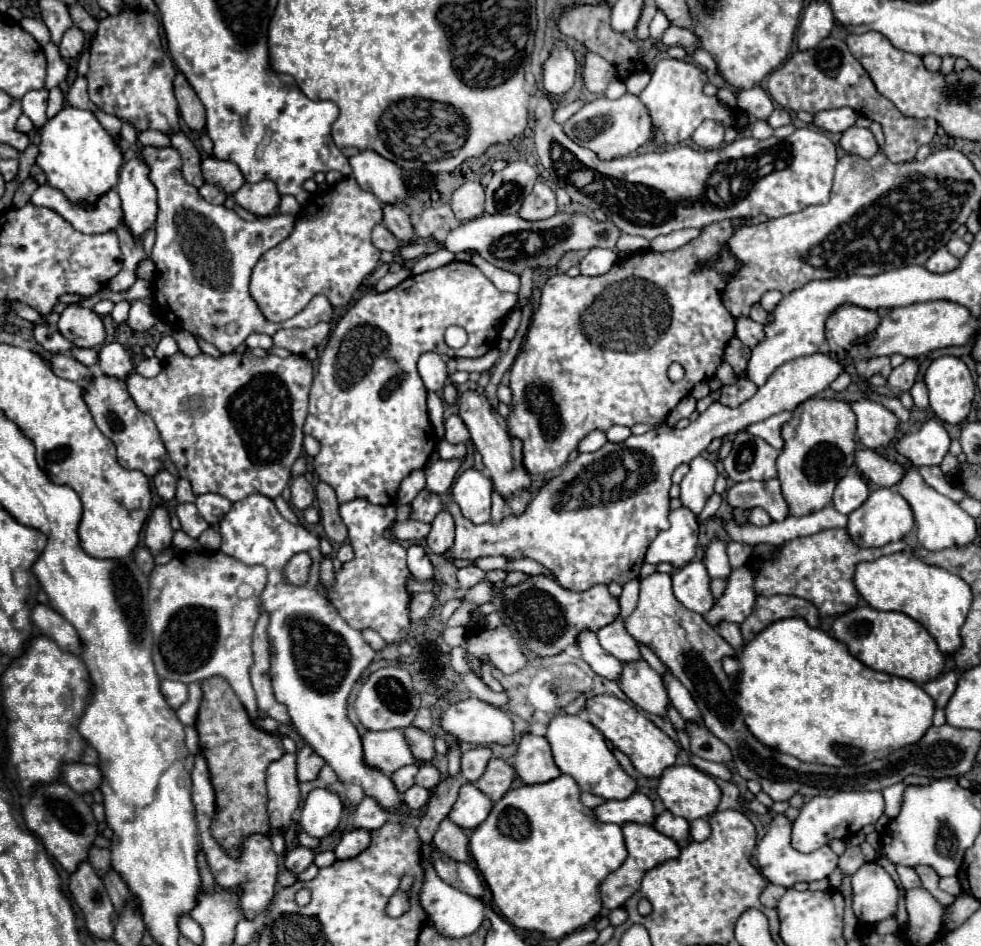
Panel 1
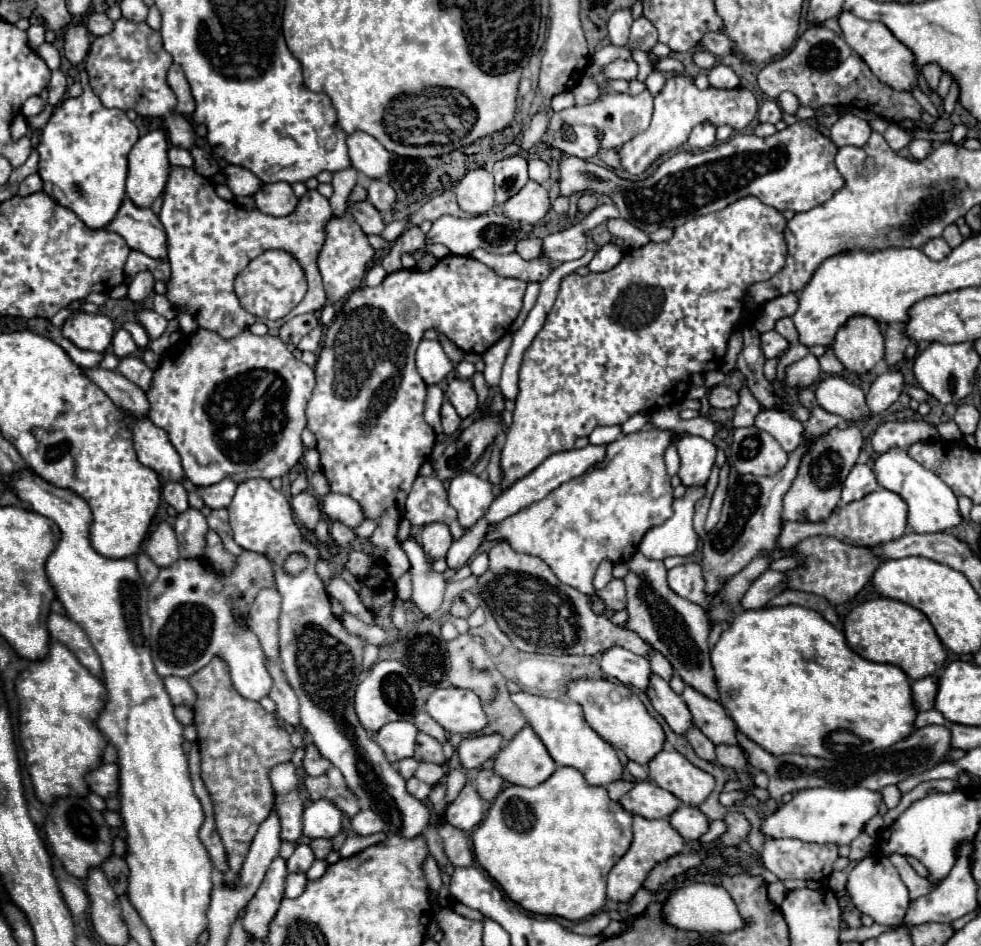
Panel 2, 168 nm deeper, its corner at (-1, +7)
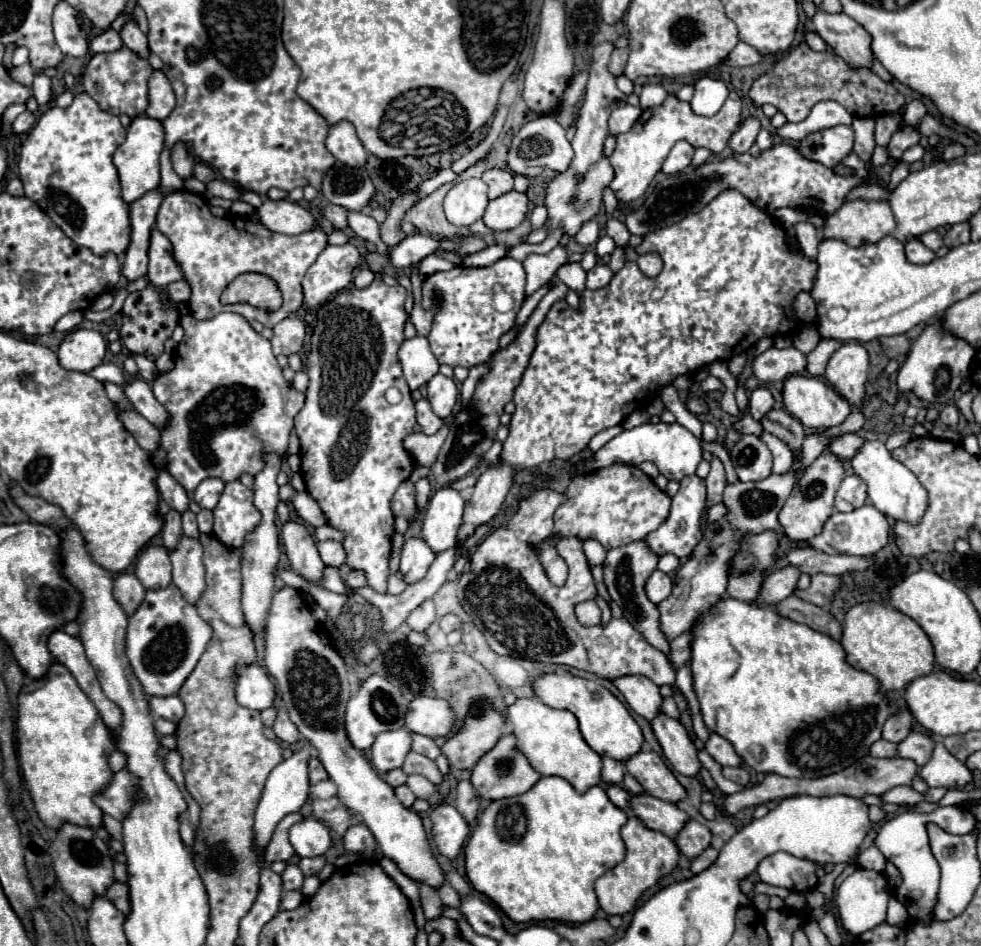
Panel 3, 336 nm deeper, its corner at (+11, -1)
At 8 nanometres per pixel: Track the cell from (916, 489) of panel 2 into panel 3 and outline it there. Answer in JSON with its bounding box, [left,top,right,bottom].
[851,440,927,522]

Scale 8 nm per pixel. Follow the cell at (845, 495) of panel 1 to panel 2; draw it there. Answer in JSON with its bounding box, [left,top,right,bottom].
[841,464,877,504]

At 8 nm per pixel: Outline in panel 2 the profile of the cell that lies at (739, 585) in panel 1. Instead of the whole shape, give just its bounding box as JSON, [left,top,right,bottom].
[741,570,785,610]

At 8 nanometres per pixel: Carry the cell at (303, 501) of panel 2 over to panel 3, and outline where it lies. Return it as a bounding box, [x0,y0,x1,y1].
[281,520,325,584]

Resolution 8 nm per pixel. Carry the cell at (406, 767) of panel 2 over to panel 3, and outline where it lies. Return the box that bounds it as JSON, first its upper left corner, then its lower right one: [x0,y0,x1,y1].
[383,770,407,788]

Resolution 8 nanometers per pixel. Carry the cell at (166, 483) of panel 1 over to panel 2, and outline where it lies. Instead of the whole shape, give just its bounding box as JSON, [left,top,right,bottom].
[163,482,189,512]

